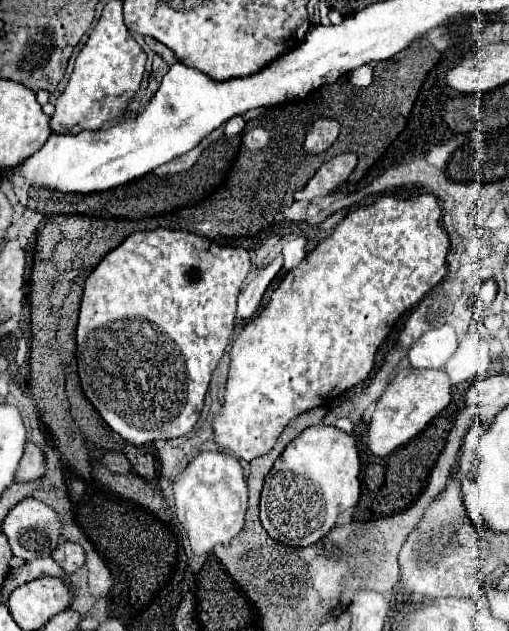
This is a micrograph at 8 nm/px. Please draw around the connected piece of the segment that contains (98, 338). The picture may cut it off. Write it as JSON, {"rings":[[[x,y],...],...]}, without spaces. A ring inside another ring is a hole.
{"rings":[[[158,228],[152,232],[138,232],[126,238],[116,250],[108,252],[106,258],[94,268],[94,272],[88,276],[84,292],[82,292],[82,304],[80,304],[80,318],[76,326],[76,360],[78,360],[78,374],[82,382],[82,390],[86,398],[92,402],[92,406],[100,412],[102,420],[120,434],[130,444],[146,444],[154,440],[170,440],[188,434],[204,406],[204,396],[212,378],[212,372],[224,354],[224,348],[228,344],[228,336],[234,330],[234,318],[236,318],[236,298],[240,292],[240,286],[244,278],[250,272],[250,256],[244,248],[232,248],[232,246],[220,246],[212,240],[204,240],[200,236],[194,236],[186,230],[166,230]]]}

